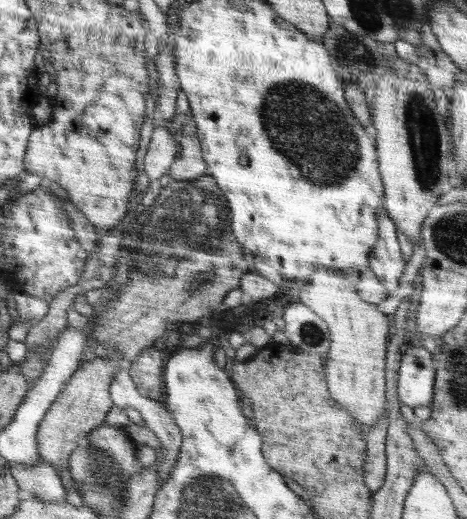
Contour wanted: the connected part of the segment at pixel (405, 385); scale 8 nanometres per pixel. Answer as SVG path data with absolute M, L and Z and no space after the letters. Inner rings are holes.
M408 343L403 347L398 368L399 400L414 409L433 403L435 368L431 352L419 343Z

